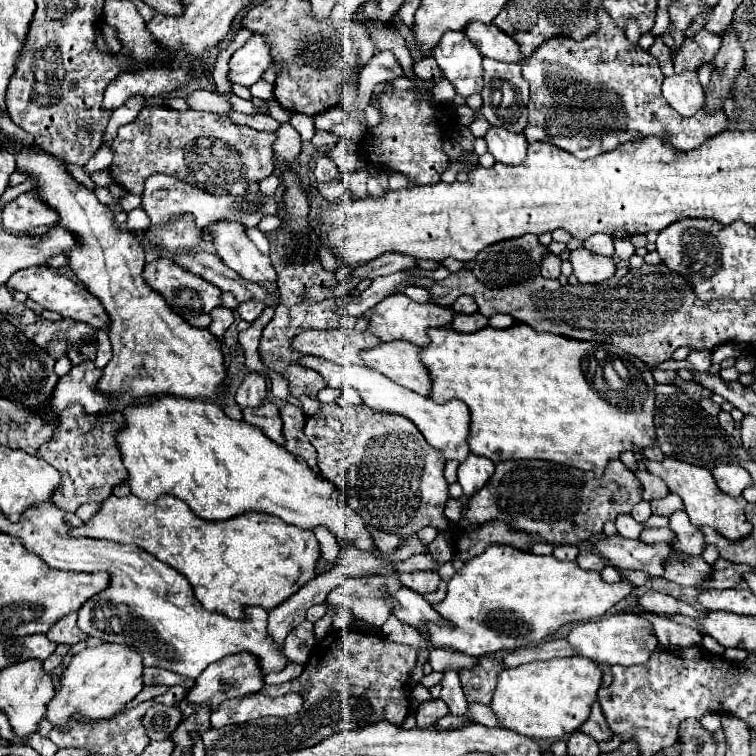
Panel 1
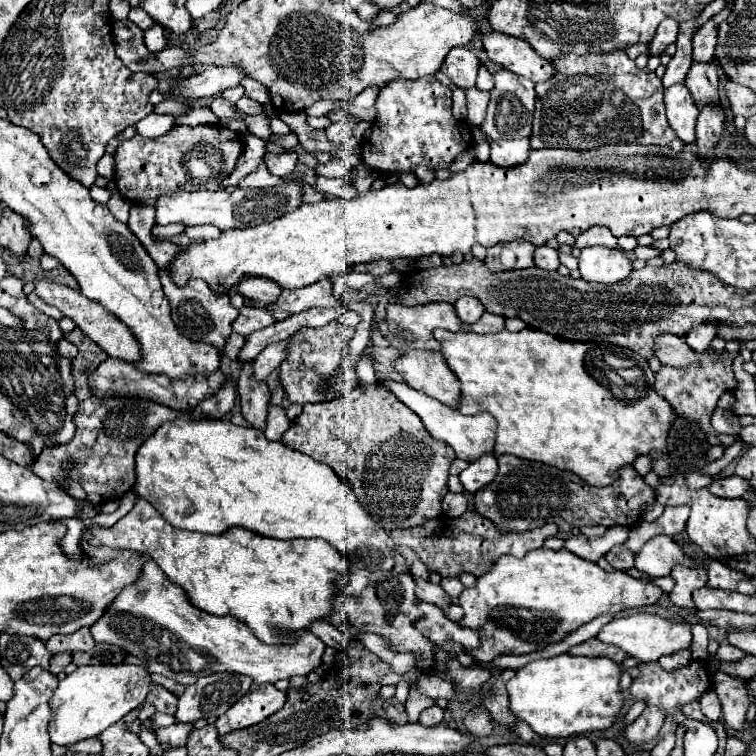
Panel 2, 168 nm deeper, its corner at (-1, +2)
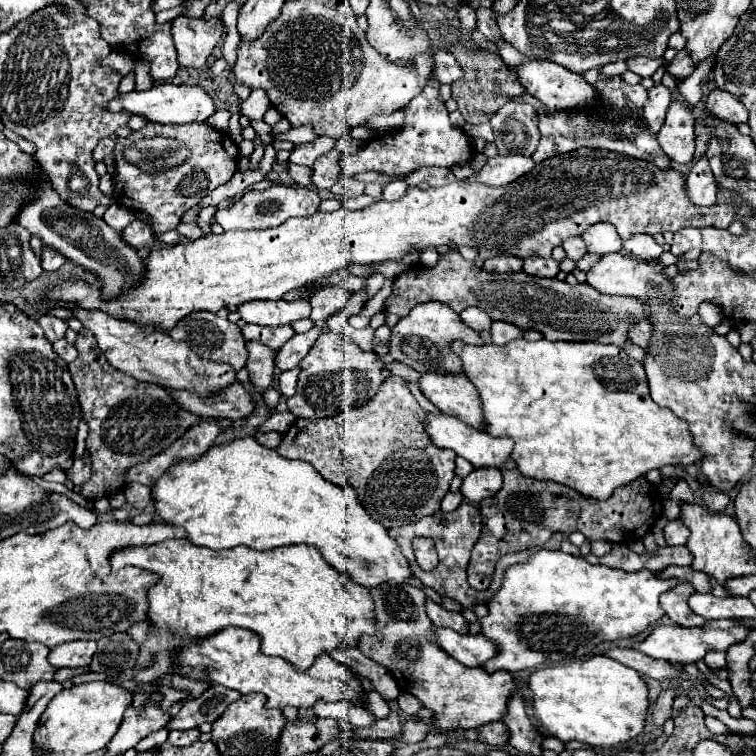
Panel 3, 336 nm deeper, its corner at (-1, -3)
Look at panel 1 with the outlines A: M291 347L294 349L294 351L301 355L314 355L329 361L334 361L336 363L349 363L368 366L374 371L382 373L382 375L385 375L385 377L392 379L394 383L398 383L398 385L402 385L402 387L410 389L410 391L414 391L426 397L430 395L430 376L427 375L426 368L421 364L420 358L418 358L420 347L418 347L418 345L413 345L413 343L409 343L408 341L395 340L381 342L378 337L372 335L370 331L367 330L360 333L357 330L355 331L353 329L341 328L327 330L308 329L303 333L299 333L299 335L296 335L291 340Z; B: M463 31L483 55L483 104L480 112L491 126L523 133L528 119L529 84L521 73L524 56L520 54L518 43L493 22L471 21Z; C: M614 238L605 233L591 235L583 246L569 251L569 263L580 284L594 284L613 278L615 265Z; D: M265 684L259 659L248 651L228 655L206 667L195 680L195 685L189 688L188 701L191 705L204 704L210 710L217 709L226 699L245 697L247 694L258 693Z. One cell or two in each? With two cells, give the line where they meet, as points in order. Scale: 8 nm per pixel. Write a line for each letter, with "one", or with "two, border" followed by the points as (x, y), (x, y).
A: two, border (381, 342), (371, 347), (366, 347), (359, 354), (359, 357), (365, 364)
B: two, border (483, 57), (489, 56), (498, 60), (513, 61), (520, 64)
C: two, border (583, 246), (594, 253), (613, 257)
D: one

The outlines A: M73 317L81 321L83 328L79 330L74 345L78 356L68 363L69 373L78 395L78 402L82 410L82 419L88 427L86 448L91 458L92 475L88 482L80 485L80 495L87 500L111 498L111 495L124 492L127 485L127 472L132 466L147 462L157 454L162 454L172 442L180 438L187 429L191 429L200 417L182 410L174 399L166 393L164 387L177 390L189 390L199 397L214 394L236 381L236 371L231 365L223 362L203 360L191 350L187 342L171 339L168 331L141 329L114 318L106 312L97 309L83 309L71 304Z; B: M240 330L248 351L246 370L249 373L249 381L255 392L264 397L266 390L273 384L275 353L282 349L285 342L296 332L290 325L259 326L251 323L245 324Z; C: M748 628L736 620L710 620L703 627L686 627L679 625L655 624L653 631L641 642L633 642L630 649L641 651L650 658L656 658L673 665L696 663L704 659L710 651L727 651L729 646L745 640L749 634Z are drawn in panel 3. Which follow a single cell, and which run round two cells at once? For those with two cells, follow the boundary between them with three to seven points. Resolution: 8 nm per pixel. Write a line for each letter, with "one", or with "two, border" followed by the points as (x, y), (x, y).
A: two, border (83, 328), (93, 334), (98, 348), (115, 368), (141, 381), (149, 381), (163, 387)
B: two, border (246, 342), (250, 340), (261, 341), (275, 351)
C: one

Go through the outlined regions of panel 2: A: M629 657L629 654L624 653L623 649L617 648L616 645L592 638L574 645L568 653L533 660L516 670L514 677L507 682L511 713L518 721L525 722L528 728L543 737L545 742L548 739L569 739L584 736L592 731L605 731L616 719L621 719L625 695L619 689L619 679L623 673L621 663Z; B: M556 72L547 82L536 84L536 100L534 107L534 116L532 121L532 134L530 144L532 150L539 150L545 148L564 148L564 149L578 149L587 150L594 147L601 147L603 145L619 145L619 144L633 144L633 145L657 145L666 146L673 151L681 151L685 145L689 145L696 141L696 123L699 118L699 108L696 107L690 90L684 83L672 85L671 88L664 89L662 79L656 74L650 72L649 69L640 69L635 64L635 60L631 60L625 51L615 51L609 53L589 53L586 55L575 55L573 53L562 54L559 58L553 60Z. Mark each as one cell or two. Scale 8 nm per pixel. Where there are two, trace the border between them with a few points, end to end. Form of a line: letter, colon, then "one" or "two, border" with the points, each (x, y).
A: two, border (568, 653), (586, 656), (608, 656), (620, 664)
B: two, border (664, 89), (663, 103), (667, 124), (685, 144)

